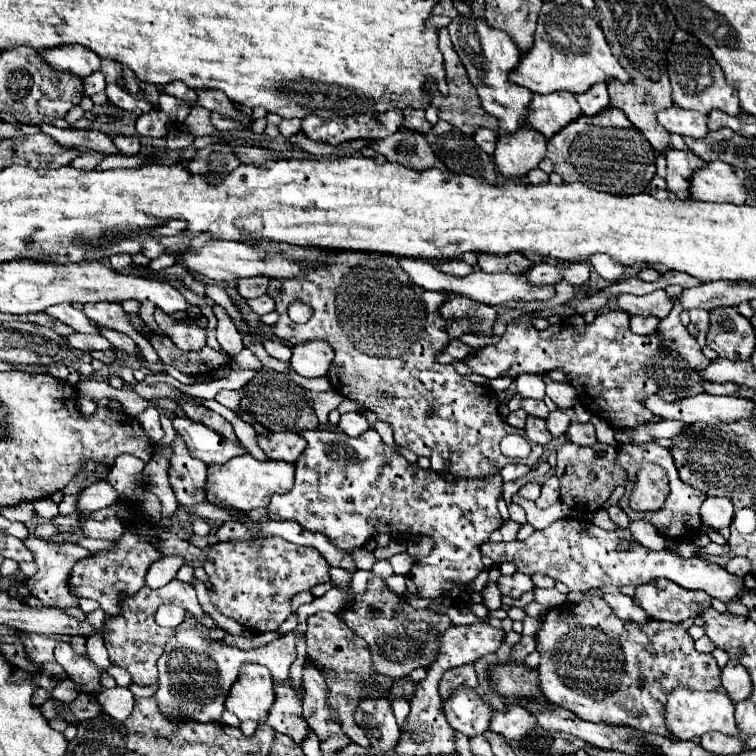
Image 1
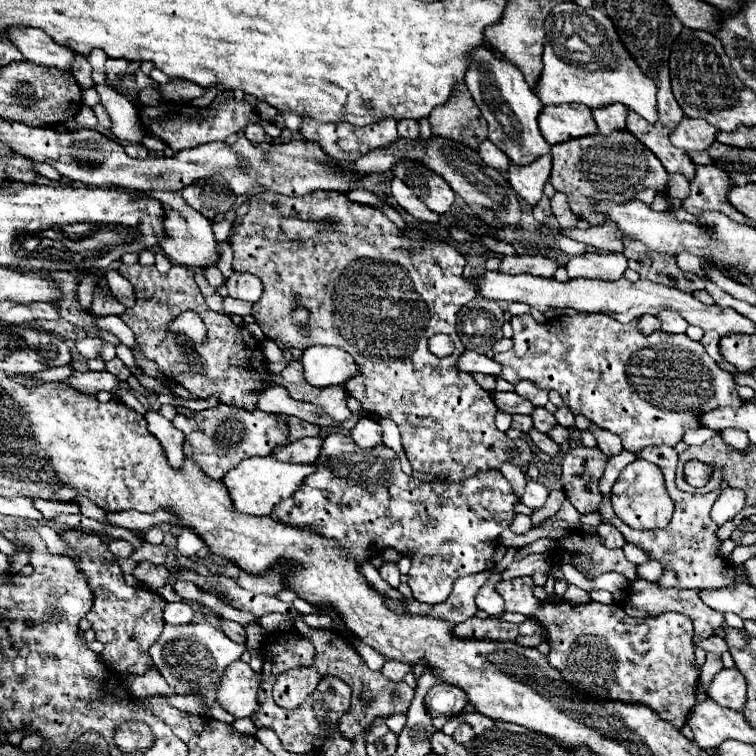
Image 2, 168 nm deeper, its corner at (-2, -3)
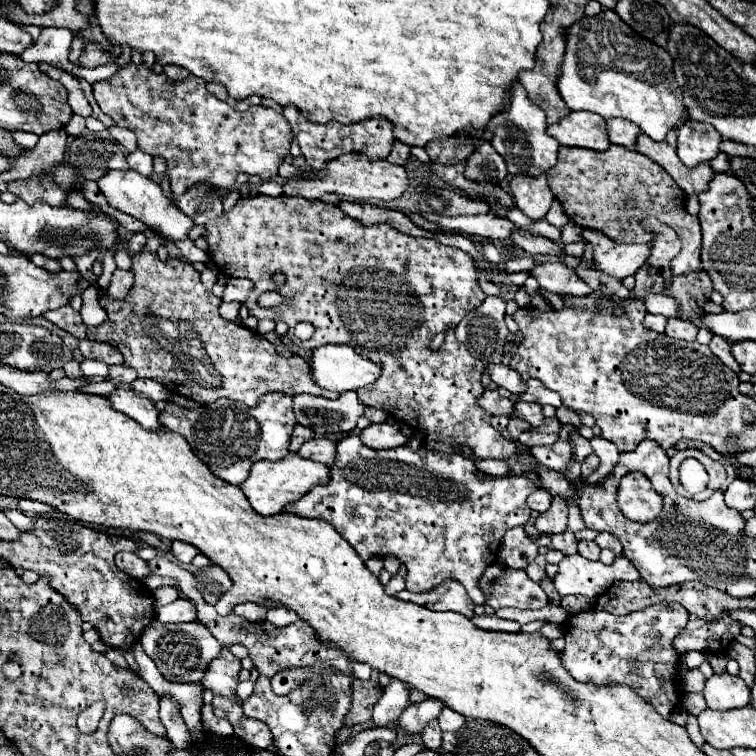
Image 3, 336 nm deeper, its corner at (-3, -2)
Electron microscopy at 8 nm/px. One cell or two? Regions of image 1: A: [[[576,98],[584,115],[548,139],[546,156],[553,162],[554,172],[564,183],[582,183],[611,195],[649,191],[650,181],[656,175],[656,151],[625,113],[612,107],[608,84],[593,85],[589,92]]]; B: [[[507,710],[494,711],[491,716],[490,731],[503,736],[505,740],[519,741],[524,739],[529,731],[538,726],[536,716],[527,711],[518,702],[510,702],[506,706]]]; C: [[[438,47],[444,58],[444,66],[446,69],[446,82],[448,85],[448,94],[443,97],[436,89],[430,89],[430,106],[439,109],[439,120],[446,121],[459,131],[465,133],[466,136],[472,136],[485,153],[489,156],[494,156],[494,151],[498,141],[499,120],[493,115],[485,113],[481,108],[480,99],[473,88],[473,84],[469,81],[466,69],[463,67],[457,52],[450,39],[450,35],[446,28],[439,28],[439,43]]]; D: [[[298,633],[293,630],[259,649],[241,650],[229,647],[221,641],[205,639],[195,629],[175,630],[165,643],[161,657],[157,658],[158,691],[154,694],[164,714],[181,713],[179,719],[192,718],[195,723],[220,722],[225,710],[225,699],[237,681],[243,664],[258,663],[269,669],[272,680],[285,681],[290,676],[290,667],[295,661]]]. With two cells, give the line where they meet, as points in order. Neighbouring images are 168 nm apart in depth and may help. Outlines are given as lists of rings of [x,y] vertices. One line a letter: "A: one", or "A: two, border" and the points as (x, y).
A: two, border (612, 107), (598, 115), (584, 115)
B: one
C: two, border (497, 132), (490, 128), (480, 127), (472, 136)
D: one

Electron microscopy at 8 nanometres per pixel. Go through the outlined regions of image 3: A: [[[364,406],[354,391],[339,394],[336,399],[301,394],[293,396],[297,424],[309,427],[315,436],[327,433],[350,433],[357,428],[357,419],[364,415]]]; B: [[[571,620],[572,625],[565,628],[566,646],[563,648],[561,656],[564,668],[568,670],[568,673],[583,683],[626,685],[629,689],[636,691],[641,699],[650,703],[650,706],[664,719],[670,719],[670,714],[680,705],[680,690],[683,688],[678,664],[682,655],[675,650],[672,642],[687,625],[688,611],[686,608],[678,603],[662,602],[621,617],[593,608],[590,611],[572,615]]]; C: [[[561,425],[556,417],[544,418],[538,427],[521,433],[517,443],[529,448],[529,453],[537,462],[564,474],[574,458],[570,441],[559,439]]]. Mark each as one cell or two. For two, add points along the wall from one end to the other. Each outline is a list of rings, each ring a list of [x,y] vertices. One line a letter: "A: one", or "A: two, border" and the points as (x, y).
A: one
B: one
C: two, border (558, 437), (550, 444), (534, 445), (529, 448)

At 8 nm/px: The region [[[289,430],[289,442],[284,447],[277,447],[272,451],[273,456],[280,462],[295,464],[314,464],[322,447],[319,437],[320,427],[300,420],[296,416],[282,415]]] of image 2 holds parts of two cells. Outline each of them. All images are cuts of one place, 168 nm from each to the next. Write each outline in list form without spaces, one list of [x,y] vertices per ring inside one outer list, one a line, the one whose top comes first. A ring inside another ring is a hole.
[[[282,415],[281,418],[286,421],[290,442],[300,440],[300,438],[319,437],[320,435],[320,427],[316,424],[310,424],[296,416]]]
[[[321,437],[300,438],[297,441],[289,441],[284,447],[277,447],[270,456],[280,462],[314,464],[315,460],[318,460],[322,442]]]

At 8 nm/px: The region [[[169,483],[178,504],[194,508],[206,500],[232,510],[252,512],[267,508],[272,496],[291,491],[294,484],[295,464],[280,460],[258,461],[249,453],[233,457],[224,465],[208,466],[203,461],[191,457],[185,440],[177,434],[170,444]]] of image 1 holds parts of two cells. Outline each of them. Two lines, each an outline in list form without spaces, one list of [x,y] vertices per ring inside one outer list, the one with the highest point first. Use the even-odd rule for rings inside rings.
[[[180,434],[170,444],[170,452],[169,483],[178,504],[194,508],[198,503],[205,502],[208,465],[191,457]]]
[[[249,453],[233,457],[224,465],[211,465],[207,469],[206,500],[232,510],[252,512],[267,508],[272,496],[291,491],[294,484],[295,464],[280,460],[258,461]]]

